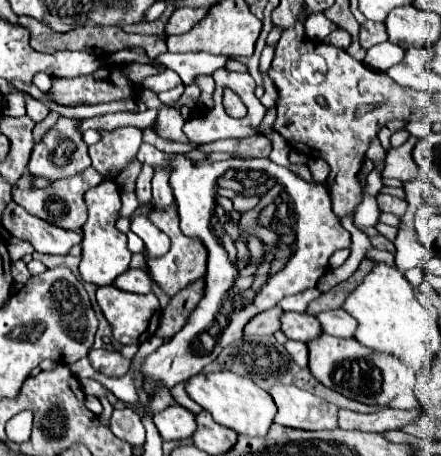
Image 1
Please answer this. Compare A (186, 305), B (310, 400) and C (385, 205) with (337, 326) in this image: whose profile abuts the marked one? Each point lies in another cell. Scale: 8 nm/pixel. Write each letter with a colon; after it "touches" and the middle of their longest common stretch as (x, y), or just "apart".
A: apart
B: apart
C: apart

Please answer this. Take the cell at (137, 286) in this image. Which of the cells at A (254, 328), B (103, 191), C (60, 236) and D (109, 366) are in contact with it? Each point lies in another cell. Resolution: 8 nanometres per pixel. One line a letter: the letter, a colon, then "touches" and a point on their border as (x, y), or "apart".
A: apart
B: touches (120, 274)
C: apart
D: apart

